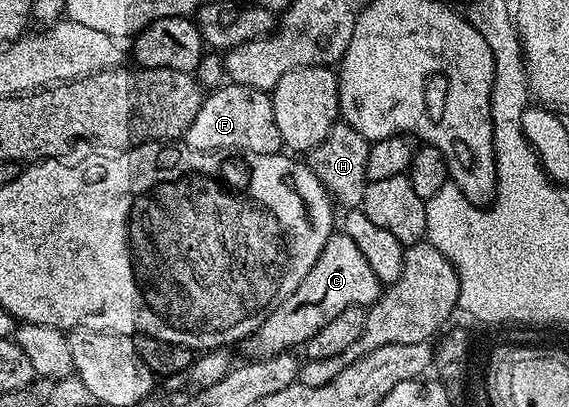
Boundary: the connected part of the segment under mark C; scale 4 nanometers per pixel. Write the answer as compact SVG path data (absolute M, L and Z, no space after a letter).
M334 232L327 240L327 244L323 246L323 252L319 256L315 268L311 268L311 272L307 272L303 284L299 284L299 288L295 288L295 292L291 292L291 296L287 296L287 300L277 302L274 310L265 314L265 323L259 327L257 333L244 339L243 347L245 346L246 352L249 353L246 355L253 360L272 358L275 354L283 354L294 348L304 347L305 342L311 340L311 336L315 336L315 332L319 332L319 328L324 328L334 316L339 316L339 312L343 312L343 308L352 306L368 308L382 293L381 282L375 276L375 272L371 270L371 264L367 264L363 252L359 252L355 240L351 240L351 236L347 236L344 232Z

